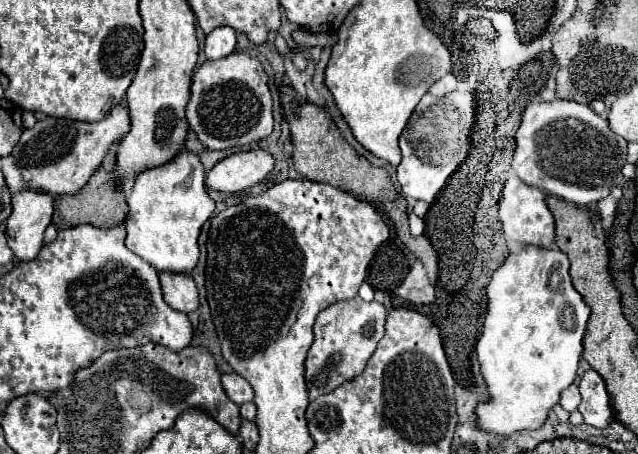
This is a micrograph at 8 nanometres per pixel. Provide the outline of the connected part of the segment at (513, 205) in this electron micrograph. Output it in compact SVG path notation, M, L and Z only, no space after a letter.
M509 177L505 181L503 197L499 201L499 223L501 223L503 237L507 239L507 245L511 247L511 251L519 245L551 247L555 241L555 223L545 201L545 193L537 187L525 185L519 177Z

